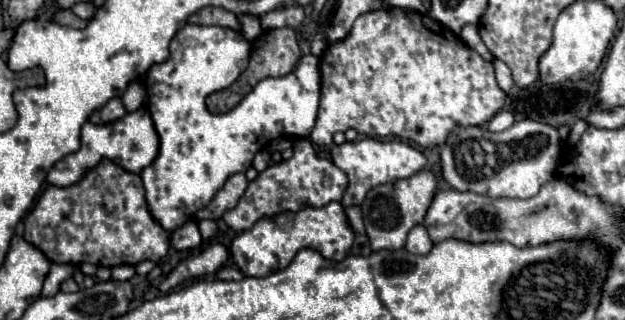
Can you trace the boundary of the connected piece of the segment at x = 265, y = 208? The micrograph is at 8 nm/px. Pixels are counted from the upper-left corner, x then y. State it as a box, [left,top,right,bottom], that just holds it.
[222,140,348,232]

